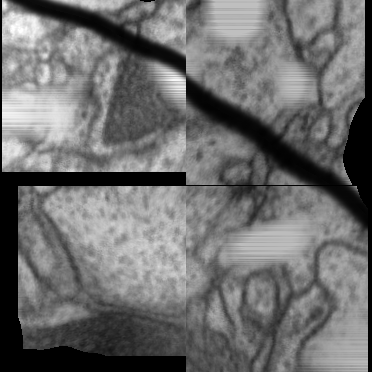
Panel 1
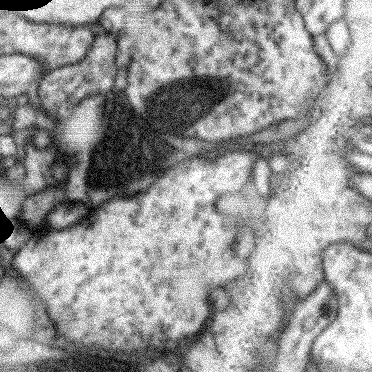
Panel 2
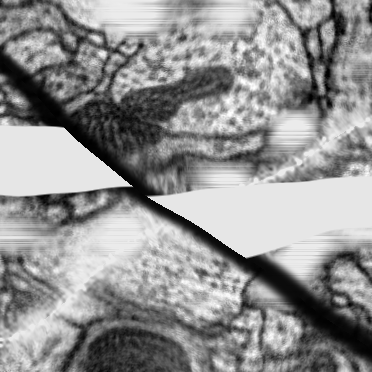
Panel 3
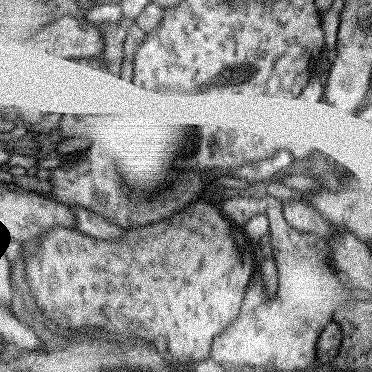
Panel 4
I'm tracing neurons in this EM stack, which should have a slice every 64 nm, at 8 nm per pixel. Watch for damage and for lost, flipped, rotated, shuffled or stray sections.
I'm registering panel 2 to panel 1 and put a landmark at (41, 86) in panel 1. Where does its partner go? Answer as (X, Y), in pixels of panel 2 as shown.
(15, 131)

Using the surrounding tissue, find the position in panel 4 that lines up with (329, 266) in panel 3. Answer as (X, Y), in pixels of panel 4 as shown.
(347, 261)

